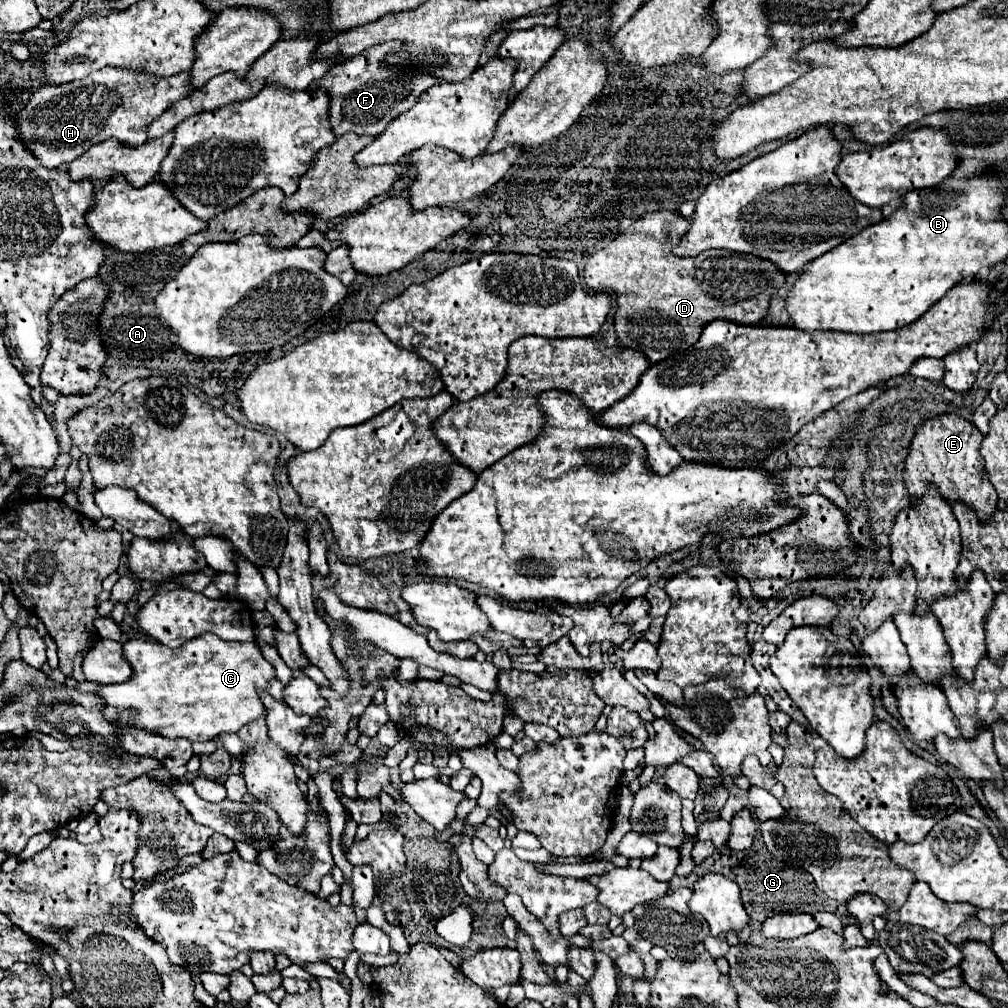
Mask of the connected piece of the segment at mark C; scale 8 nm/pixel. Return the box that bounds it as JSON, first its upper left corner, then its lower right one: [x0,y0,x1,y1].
[98,634,276,742]

